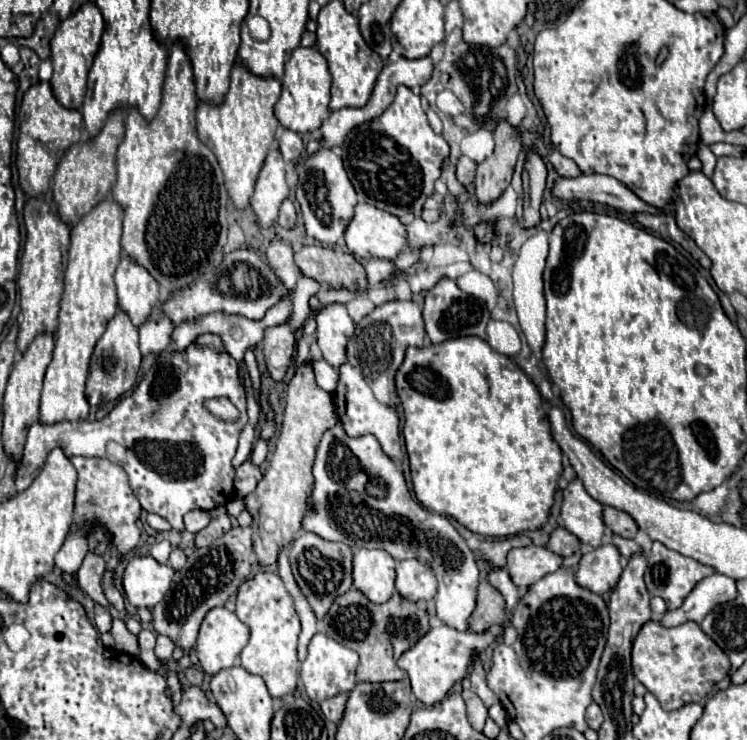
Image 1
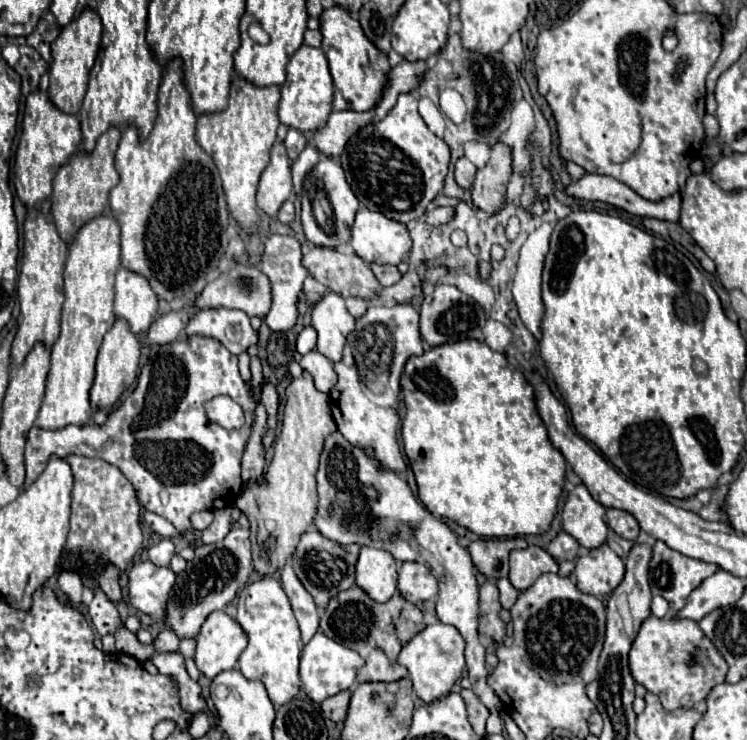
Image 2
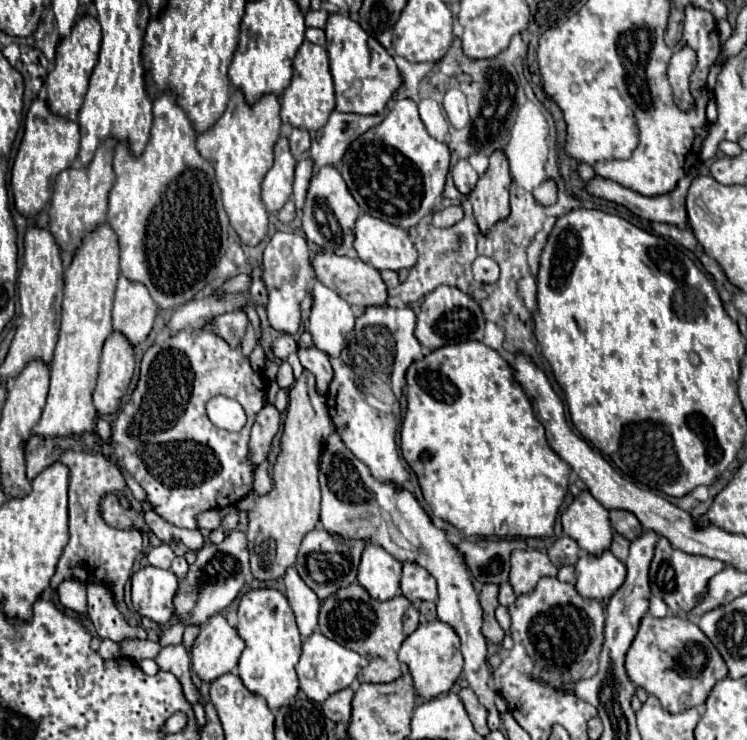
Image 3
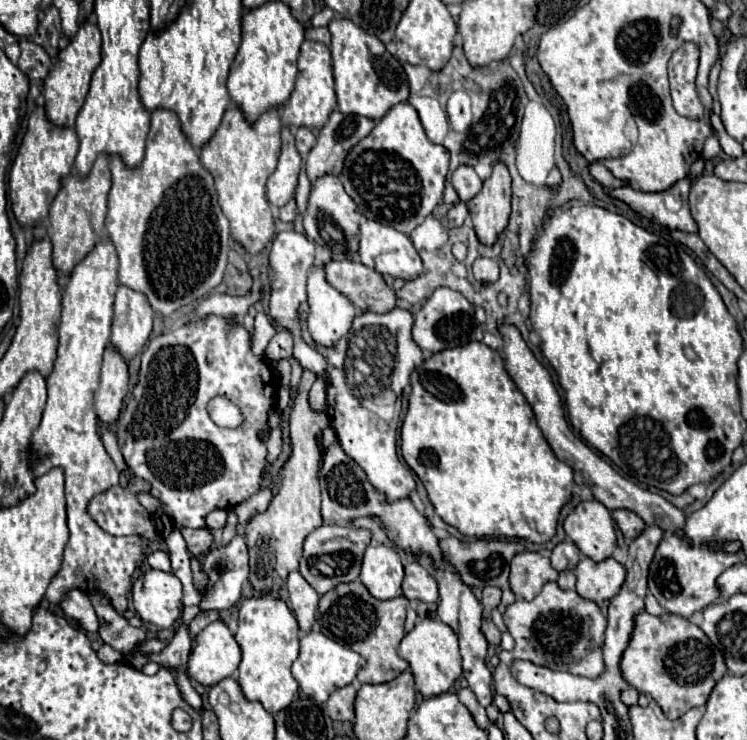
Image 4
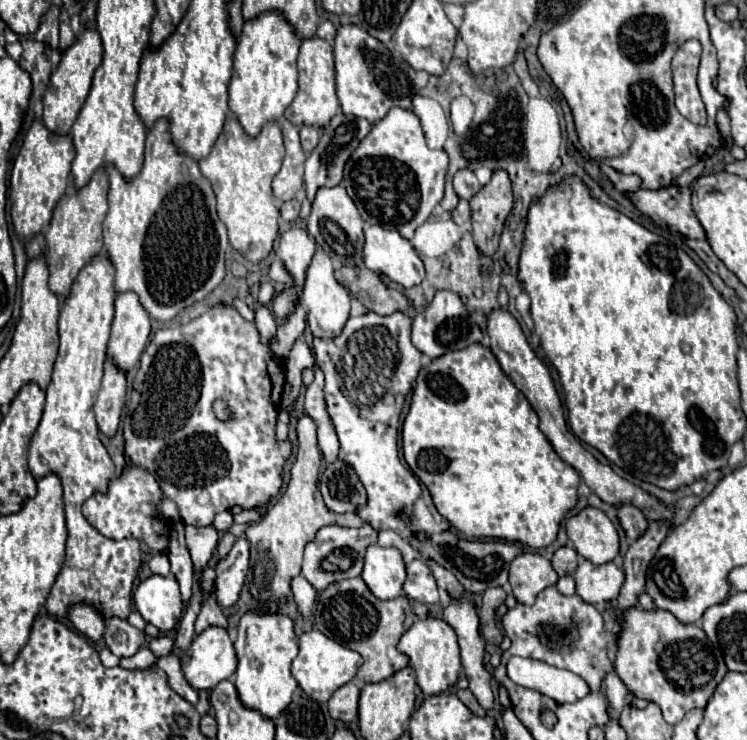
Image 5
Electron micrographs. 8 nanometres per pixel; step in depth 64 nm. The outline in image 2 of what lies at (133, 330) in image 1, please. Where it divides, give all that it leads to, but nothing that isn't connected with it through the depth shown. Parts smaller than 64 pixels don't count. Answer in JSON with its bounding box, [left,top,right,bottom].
[90,318,140,410]

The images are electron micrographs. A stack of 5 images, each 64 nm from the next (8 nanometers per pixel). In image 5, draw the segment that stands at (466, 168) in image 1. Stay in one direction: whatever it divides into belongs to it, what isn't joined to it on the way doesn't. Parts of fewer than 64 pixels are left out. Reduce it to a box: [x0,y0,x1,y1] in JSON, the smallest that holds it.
[454,170,482,200]

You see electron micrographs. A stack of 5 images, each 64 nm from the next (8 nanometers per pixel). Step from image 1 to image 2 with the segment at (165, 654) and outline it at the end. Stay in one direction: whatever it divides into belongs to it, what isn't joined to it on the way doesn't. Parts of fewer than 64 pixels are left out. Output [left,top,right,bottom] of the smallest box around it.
[154,629,180,653]

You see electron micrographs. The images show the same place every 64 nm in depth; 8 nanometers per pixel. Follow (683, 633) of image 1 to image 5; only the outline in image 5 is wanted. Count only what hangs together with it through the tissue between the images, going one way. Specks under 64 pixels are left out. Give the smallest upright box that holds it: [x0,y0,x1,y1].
[614,608,728,724]

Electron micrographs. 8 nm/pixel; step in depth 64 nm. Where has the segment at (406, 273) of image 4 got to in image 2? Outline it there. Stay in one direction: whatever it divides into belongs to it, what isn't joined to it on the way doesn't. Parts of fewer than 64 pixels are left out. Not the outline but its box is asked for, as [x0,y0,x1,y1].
[350,208,412,266]

